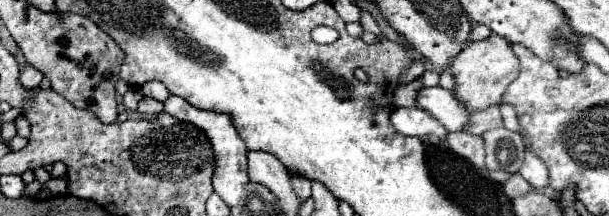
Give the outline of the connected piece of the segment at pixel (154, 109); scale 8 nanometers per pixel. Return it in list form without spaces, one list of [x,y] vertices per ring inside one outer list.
[[[145,97],[145,99],[139,103],[139,111],[141,111],[141,113],[147,113],[147,115],[159,115],[159,113],[163,113],[163,103]]]

